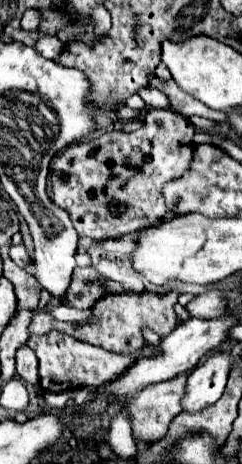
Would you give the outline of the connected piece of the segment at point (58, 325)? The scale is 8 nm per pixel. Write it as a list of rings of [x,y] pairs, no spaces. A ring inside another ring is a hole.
[[[132,291],[122,293],[122,295],[108,295],[92,307],[94,315],[82,325],[70,325],[70,323],[56,321],[48,311],[36,309],[36,311],[32,311],[28,331],[30,331],[30,335],[46,335],[52,329],[56,329],[56,331],[68,333],[70,337],[74,337],[78,341],[102,347],[112,353],[132,353],[134,349],[142,349],[146,345],[146,339],[142,335],[144,329],[152,329],[158,335],[168,335],[170,329],[176,327],[176,313],[174,313],[176,297],[178,297],[176,293],[168,293],[168,295],[160,297],[156,293],[136,295]]]

